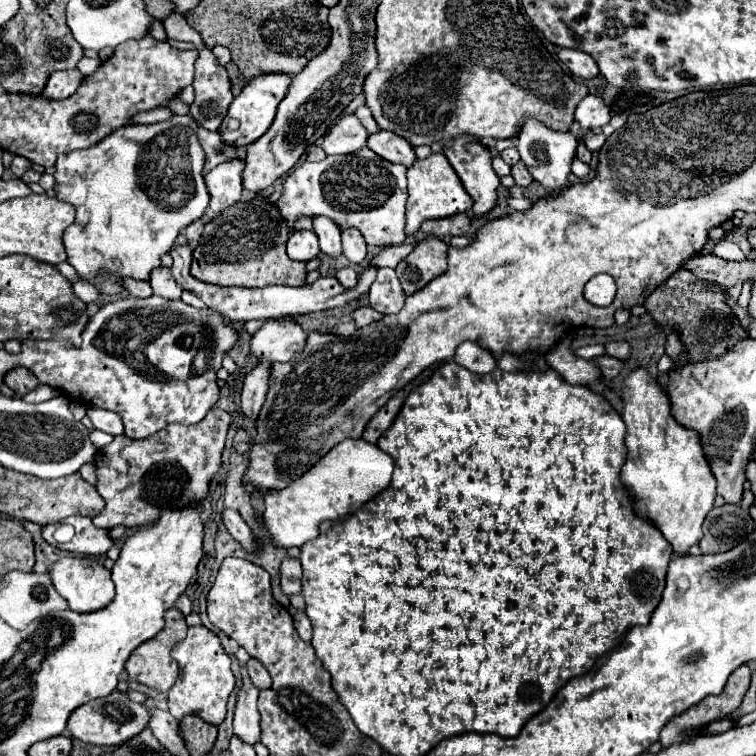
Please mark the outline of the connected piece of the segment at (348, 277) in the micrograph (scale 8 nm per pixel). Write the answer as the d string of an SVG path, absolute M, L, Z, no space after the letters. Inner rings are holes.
M341 268L341 270L337 272L337 280L339 280L345 288L351 288L351 286L355 284L355 280L357 280L357 272L355 272L353 268Z

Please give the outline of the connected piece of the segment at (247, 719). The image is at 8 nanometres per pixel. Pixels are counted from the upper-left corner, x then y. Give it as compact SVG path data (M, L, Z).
M245 666L241 668L241 672L243 672L243 688L241 688L239 698L237 698L233 728L235 728L235 736L239 740L253 746L261 738L259 712L257 712L257 694L259 694L259 690L249 680L249 676L245 672Z

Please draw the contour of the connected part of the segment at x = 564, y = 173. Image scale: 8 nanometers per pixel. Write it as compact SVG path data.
M527 120L523 130L519 132L519 144L517 150L521 154L521 160L525 162L527 170L531 172L533 180L537 180L545 190L549 190L551 196L557 196L561 188L569 184L571 174L571 162L577 152L577 138L571 132L553 132L543 128L543 124L537 124L537 120Z

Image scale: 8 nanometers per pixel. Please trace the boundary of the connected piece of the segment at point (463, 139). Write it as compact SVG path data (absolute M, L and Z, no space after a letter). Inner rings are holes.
M457 136L445 142L443 154L475 202L471 208L473 216L481 218L493 210L501 182L491 166L489 150L479 140L473 140L473 136Z

